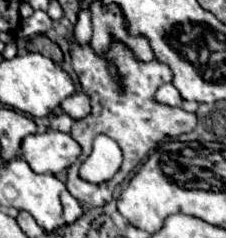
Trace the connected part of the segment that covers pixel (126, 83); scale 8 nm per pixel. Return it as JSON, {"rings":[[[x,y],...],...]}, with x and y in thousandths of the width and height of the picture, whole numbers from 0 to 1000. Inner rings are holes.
{"rings":[[[323,155],[305,164],[305,223],[314,223],[314,273],[350,324],[358,374],[403,424],[403,475],[367,500],[341,500],[314,534],[314,576],[358,609],[367,643],[341,660],[341,685],[323,685],[305,702],[296,794],[376,870],[456,870],[465,853],[491,845],[500,794],[571,735],[571,718],[633,660],[650,660],[650,643],[704,592],[721,592],[748,567],[845,559],[872,525],[872,483],[783,458],[783,450],[712,441],[686,424],[695,374],[721,349],[765,340],[765,298],[748,298],[748,282],[730,282],[730,265],[712,265],[686,239],[677,239],[677,256],[633,265],[588,231],[588,214],[571,214],[571,197],[553,197],[553,181],[518,181],[518,172],[500,172],[491,197],[456,231],[429,231],[394,181],[350,189],[350,181],[332,181]],[[482,273],[509,282],[509,307],[482,307]],[[438,559],[465,559],[500,592],[518,592],[518,609],[544,634],[544,693],[509,727],[509,744],[491,744],[482,761],[394,769],[350,744],[350,702],[394,660],[403,601]]]}

